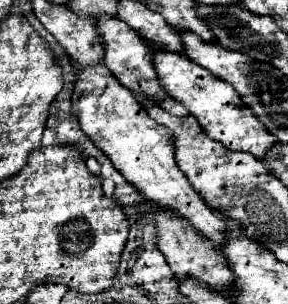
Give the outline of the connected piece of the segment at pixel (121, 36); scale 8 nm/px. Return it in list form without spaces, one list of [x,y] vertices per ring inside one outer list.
[[[99,16],[97,24],[99,24],[99,34],[103,36],[103,42],[105,42],[105,60],[103,60],[103,64],[111,70],[111,74],[123,86],[127,86],[133,94],[149,98],[151,102],[159,104],[169,114],[173,114],[173,116],[189,116],[187,108],[181,102],[175,102],[167,94],[167,90],[161,86],[161,82],[157,78],[157,72],[155,72],[155,66],[153,66],[153,50],[155,48],[151,44],[143,42],[143,38],[139,34],[135,34],[135,30],[131,30],[131,26],[127,26],[119,18]]]

